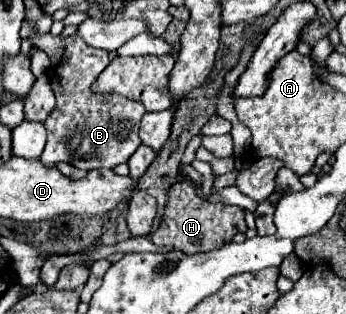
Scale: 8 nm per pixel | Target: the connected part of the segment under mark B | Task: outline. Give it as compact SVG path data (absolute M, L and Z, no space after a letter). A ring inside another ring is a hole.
M23 22L21 28L21 36L29 38L33 42L33 46L41 48L47 52L47 56L51 58L51 68L47 72L51 86L53 86L53 94L57 98L57 106L53 108L53 112L49 114L49 118L45 120L45 128L47 128L47 144L45 150L41 154L41 162L45 166L55 166L57 162L69 162L81 170L93 170L93 168L115 168L121 162L129 160L129 154L133 154L137 150L137 146L141 144L137 132L139 132L139 120L145 114L145 108L141 102L137 100L129 100L129 98L121 98L121 96L97 96L91 92L91 84L93 80L99 76L99 72L109 64L109 56L105 50L97 50L93 46L87 46L79 36L69 36L65 40L61 40L59 36L53 38L51 34L45 36L35 36L33 28L27 26Z

